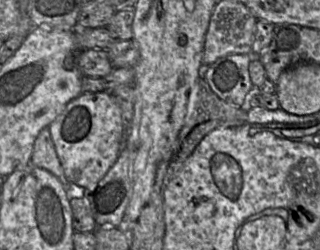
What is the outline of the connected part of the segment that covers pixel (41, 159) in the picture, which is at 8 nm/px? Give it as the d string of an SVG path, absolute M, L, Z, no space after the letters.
M49 127L43 128L34 143L31 163L39 168L45 169L56 176L66 189L69 181L64 175L63 168L57 156L52 141Z

